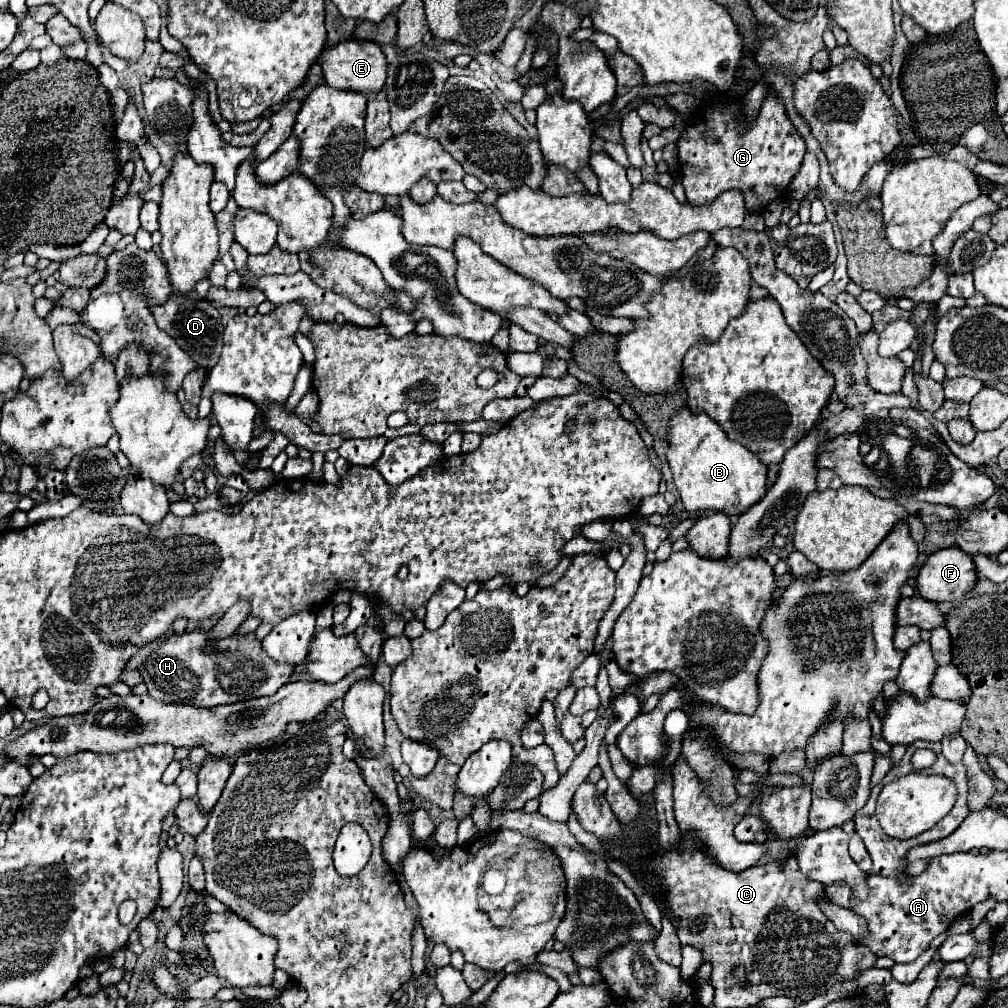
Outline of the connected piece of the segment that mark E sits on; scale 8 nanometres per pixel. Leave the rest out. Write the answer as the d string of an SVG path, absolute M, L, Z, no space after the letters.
M349 39L333 49L325 49L321 61L323 61L323 75L329 87L343 89L343 91L357 91L367 99L377 97L383 91L387 79L387 59L377 43Z

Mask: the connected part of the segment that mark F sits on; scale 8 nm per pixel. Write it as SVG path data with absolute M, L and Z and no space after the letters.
M947 547L947 549L935 551L925 561L925 565L921 567L921 571L917 575L917 587L915 589L927 601L935 601L935 603L961 601L967 593L971 593L975 589L977 581L979 581L979 577L977 577L977 567L975 567L973 557L959 547Z

